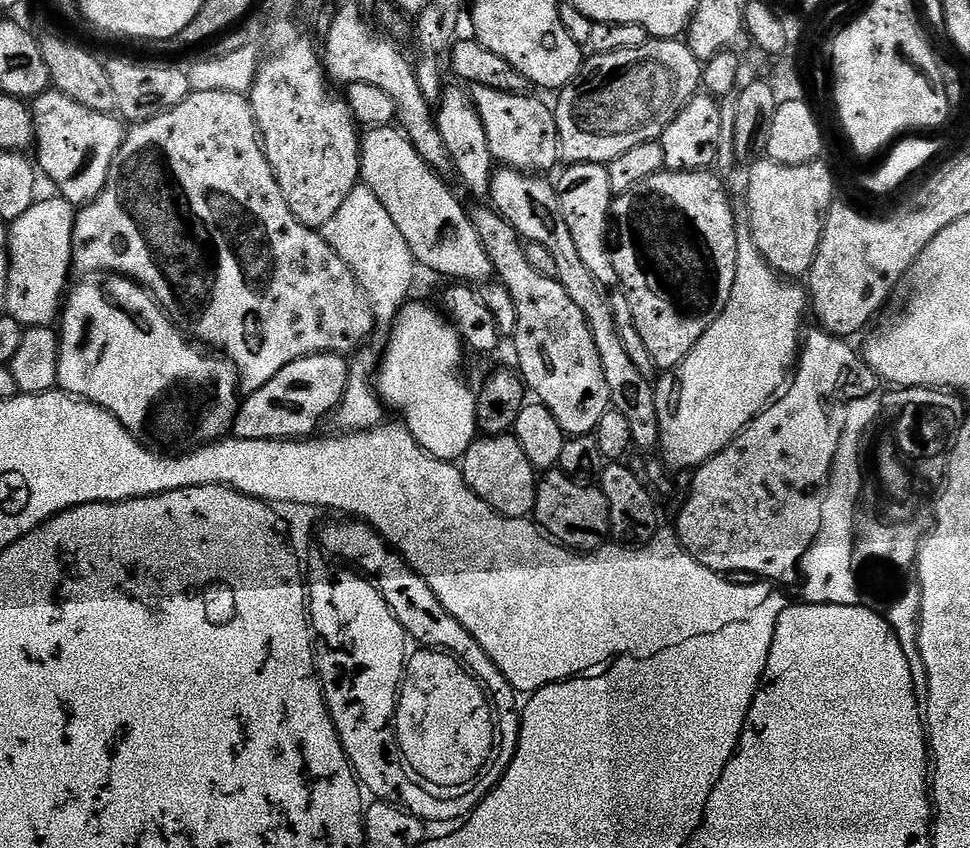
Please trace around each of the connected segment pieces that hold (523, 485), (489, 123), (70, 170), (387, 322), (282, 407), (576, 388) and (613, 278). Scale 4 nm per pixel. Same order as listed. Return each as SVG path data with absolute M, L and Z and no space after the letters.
M515 435L485 436L473 440L470 450L462 458L464 480L472 487L474 494L482 498L498 514L515 520L531 517L536 510L536 485L538 470L526 458Z
M476 86L471 89L471 94L482 118L482 126L486 126L486 138L490 142L493 161L529 174L548 174L555 164L561 163L560 135L556 113L551 107L536 108L532 100L525 99L522 102L521 97L508 96L493 88Z
M55 90L35 97L30 107L36 127L34 160L39 171L43 175L45 172L56 183L55 191L74 206L83 206L98 198L108 181L110 166L124 145L125 121L110 112L86 110L74 98Z
M363 186L350 190L346 202L338 206L334 218L324 224L322 235L334 254L338 254L338 258L342 258L342 262L346 262L356 276L360 289L368 299L373 325L377 329L391 329L396 322L396 315L409 303L408 291L416 280L418 265L406 238L402 238L394 218L390 218L386 206L378 202L374 190Z
M320 352L317 356L304 356L283 367L266 384L256 392L247 393L236 411L230 429L231 435L238 439L260 440L302 440L313 435L312 432L320 424L324 415L339 408L340 400L348 385L348 370L350 364L343 355L335 352Z
M472 208L470 215L474 222L474 230L478 230L478 238L482 238L482 246L486 246L486 254L492 262L492 269L503 284L510 298L514 298L516 307L516 356L520 359L518 371L524 378L527 391L532 392L537 401L546 405L550 414L558 418L558 426L562 426L565 437L587 436L595 433L602 416L606 414L612 403L610 386L606 386L606 374L602 370L602 358L598 358L598 346L594 342L594 334L590 330L588 320L578 310L578 302L566 294L560 281L555 276L538 274L534 266L530 266L525 245L518 235L516 227L501 216L495 208Z
M568 164L560 180L555 181L558 202L562 206L562 218L570 226L570 238L578 249L578 258L586 262L586 270L596 279L601 289L616 288L620 283L612 265L610 251L610 213L614 193L610 186L608 169L603 164Z

